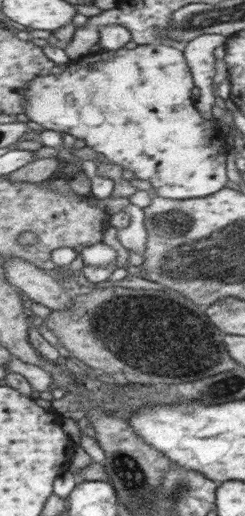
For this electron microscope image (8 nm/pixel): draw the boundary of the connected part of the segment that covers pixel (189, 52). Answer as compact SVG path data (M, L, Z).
M203 33L189 41L185 42L182 49L183 57L187 62L189 71L192 75L192 81L195 87L199 87L199 96L195 99L197 105L195 109L199 111L203 119L215 121L211 114L211 107L215 103L213 97L212 80L215 71L215 59L213 58L213 49L224 44L226 36L217 35L217 33Z

